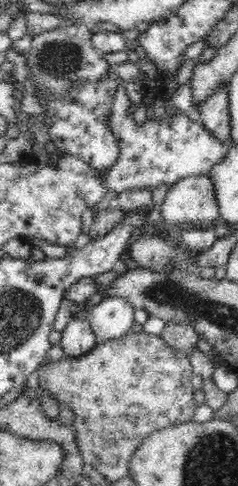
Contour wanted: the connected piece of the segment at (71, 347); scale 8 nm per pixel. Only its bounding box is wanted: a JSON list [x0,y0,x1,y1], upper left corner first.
[60,318,96,356]

